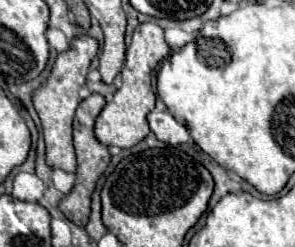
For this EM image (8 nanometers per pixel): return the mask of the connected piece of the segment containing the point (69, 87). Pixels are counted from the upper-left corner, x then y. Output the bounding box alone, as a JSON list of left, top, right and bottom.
[33,36,99,172]

